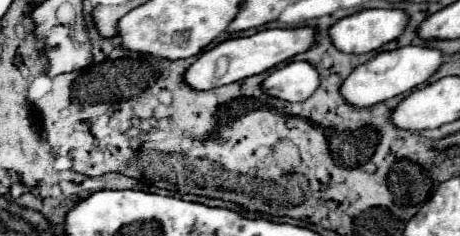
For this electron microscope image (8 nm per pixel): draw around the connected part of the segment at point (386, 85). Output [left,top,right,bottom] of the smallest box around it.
[340,45,444,107]

